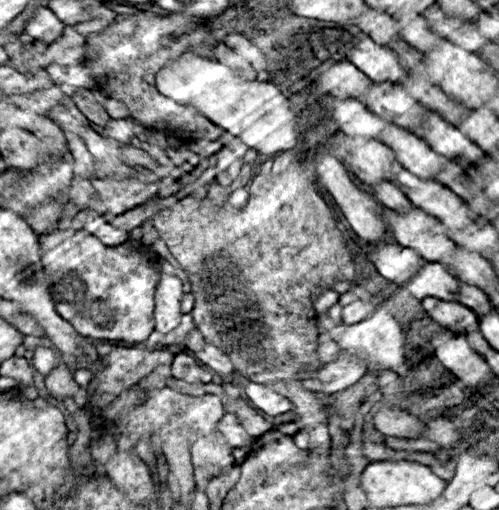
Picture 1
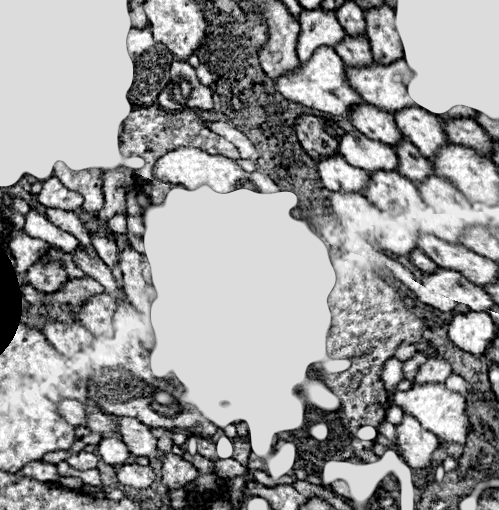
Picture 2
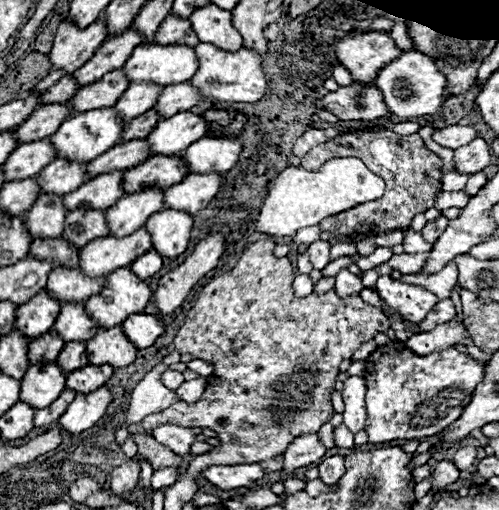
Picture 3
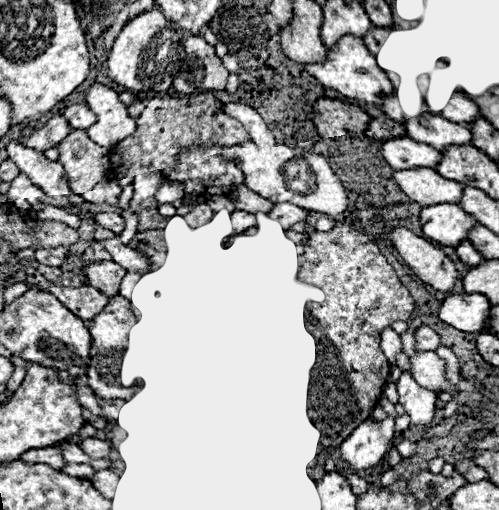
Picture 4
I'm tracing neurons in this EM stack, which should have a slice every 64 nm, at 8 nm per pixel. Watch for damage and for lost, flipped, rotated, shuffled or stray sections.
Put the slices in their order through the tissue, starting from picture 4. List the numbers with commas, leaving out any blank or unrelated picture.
4, 2, 1, 3

